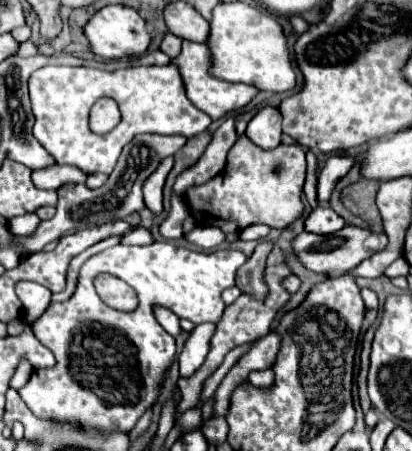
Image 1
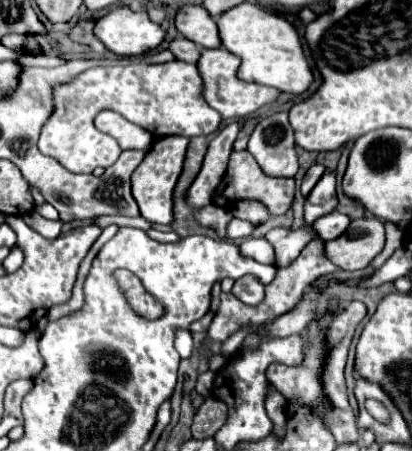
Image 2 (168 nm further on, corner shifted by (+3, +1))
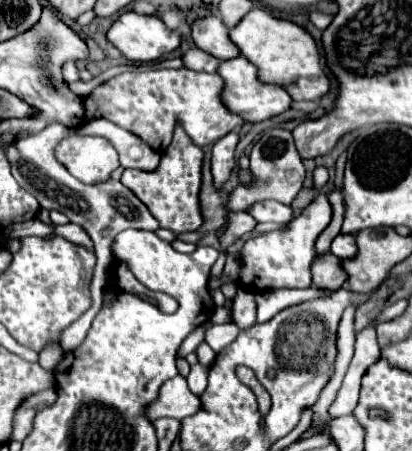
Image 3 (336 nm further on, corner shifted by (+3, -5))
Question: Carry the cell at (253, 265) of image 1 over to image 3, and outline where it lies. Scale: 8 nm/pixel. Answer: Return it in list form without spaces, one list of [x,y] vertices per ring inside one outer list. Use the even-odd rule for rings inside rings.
[[[239,284],[237,286],[237,294],[233,298],[233,322],[241,330],[253,326],[255,324],[255,310],[257,310],[255,292],[253,290],[247,290],[247,288],[243,288]]]

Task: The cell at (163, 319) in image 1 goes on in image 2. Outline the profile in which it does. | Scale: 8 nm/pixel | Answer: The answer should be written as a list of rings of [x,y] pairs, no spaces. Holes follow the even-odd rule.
[[[179,332],[177,338],[175,338],[175,348],[179,352],[181,358],[189,358],[191,352],[193,352],[193,340],[191,340],[191,334],[189,332]]]

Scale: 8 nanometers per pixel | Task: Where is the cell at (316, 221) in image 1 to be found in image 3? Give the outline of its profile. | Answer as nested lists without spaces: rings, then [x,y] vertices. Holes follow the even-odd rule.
[[[337,234],[333,238],[333,244],[331,244],[331,252],[339,258],[351,258],[355,256],[357,252],[357,244],[355,244],[355,236],[349,236],[349,234]]]

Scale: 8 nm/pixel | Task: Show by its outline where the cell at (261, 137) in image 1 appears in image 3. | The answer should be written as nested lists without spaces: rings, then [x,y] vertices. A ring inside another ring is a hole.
[[[273,128],[273,130],[267,130],[259,142],[253,146],[251,150],[251,172],[255,174],[257,178],[257,184],[259,186],[237,186],[235,190],[231,190],[227,194],[227,200],[225,200],[225,210],[227,212],[239,212],[239,210],[245,210],[249,208],[251,204],[259,202],[259,200],[277,200],[281,204],[291,204],[291,200],[297,196],[297,192],[301,190],[303,186],[303,178],[305,178],[305,168],[301,164],[301,156],[299,152],[295,150],[295,144],[293,144],[293,136],[289,130],[283,130],[283,128]]]

